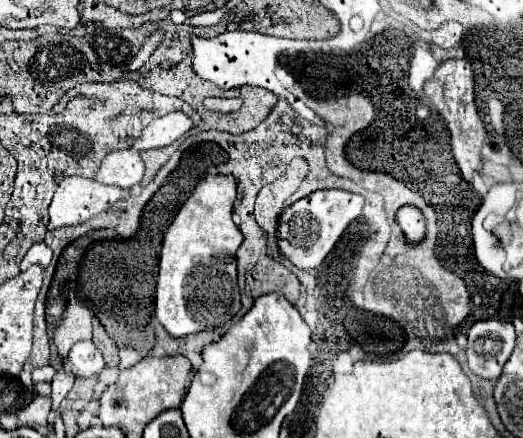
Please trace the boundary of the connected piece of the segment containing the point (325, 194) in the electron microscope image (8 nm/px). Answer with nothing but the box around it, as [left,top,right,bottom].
[278,189,364,269]

